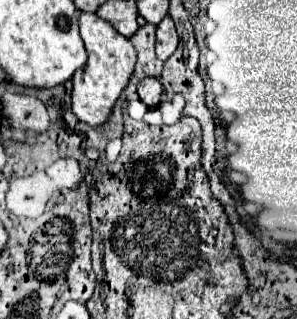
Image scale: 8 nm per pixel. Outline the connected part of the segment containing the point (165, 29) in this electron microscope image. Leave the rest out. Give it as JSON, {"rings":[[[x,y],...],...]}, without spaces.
{"rings":[[[166,16],[156,26],[156,56],[158,56],[158,60],[166,62],[174,54],[176,48],[178,48],[178,34],[176,34],[172,18]]]}

